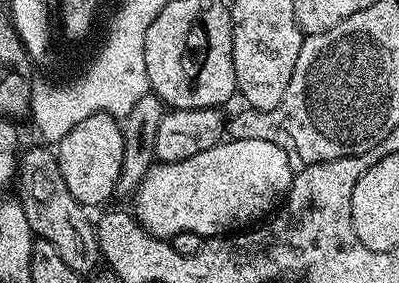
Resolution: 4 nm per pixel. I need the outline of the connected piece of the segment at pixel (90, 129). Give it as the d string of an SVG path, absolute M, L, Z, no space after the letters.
M100 111L86 117L62 137L54 154L62 169L66 189L85 209L93 209L115 196L118 177L122 169L122 149L124 148L124 128L121 120L114 115Z

